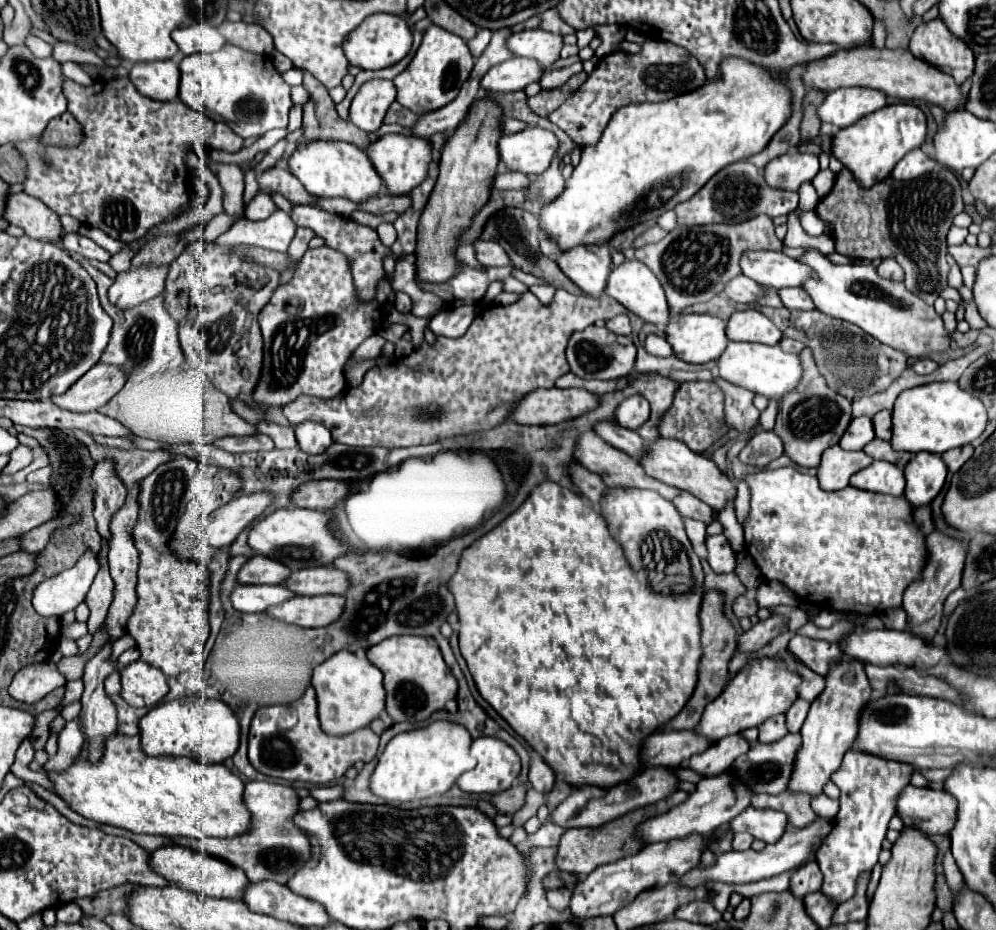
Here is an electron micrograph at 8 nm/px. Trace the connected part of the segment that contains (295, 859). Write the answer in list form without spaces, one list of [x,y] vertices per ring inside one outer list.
[[[249,781],[245,785],[243,803],[251,813],[251,827],[247,833],[241,833],[231,839],[189,839],[189,837],[173,837],[171,841],[181,847],[197,849],[209,853],[217,859],[225,859],[227,863],[245,871],[249,881],[271,879],[277,883],[287,883],[293,873],[309,859],[309,839],[301,829],[291,823],[291,817],[297,813],[299,797],[287,785],[269,783],[269,781]]]

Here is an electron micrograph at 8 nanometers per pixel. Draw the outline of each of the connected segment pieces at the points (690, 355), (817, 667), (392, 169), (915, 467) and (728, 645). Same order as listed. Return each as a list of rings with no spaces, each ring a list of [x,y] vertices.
[[[681,313],[677,315],[669,327],[667,327],[667,341],[671,343],[673,351],[677,357],[681,357],[687,363],[709,363],[721,357],[725,345],[729,343],[727,333],[725,333],[727,321],[721,317],[713,317],[713,315],[689,315],[689,313]]]
[[[795,635],[787,649],[797,655],[801,659],[803,665],[807,665],[809,669],[813,669],[815,673],[827,677],[829,669],[833,663],[841,661],[843,657],[843,651],[839,649],[837,643],[829,643],[829,641],[823,641],[823,639],[811,639],[811,637],[801,637],[801,635]]]
[[[383,135],[365,149],[375,171],[383,177],[383,189],[389,195],[409,195],[425,177],[431,161],[431,145],[421,137]]]
[[[917,453],[905,467],[905,499],[913,505],[929,505],[941,491],[947,477],[947,465],[935,453]]]
[[[707,591],[703,595],[701,609],[699,609],[701,647],[703,647],[703,655],[701,655],[701,661],[699,661],[699,679],[697,679],[695,691],[693,691],[691,699],[687,701],[687,705],[681,709],[681,713],[677,717],[673,717],[669,723],[665,723],[661,727],[661,731],[667,731],[667,729],[675,729],[675,731],[693,729],[693,725],[699,723],[705,705],[709,701],[713,701],[725,689],[725,685],[727,685],[727,663],[735,655],[735,643],[737,643],[735,639],[737,639],[737,633],[731,627],[731,623],[723,617],[723,609],[721,607],[723,607],[723,593],[721,591]]]

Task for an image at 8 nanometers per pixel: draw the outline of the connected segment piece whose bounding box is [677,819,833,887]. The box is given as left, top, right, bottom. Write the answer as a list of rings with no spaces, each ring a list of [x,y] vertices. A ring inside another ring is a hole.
[[[819,819],[819,821],[815,821],[813,825],[809,825],[805,829],[787,829],[787,833],[777,843],[765,845],[765,849],[761,849],[761,851],[755,851],[755,849],[727,851],[727,853],[719,855],[715,865],[711,865],[711,867],[695,865],[693,869],[689,869],[685,875],[679,877],[677,885],[681,885],[681,887],[699,887],[699,885],[705,885],[709,881],[721,881],[721,883],[729,883],[729,885],[743,885],[743,883],[769,879],[773,875],[785,873],[785,871],[801,865],[811,855],[817,837],[827,835],[831,829],[833,829],[833,823],[827,821],[827,819]]]

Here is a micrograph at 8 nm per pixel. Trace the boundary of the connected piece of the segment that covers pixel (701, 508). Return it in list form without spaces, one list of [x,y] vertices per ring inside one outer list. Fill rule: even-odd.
[[[679,491],[679,495],[673,499],[673,505],[675,505],[675,507],[679,509],[679,513],[681,513],[681,515],[685,515],[685,517],[705,521],[707,525],[713,521],[711,507],[709,507],[709,505],[705,505],[701,499],[693,497],[691,493]]]

